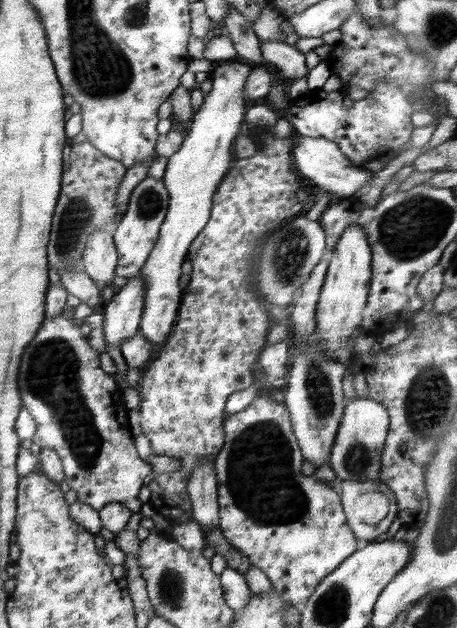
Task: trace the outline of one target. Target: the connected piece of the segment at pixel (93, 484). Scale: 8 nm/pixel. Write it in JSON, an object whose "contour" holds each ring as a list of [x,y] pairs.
{"contour":[[[65,314],[46,318],[37,333],[37,343],[25,351],[25,363],[21,363],[21,391],[25,391],[25,408],[38,423],[32,443],[41,448],[54,449],[62,459],[64,480],[77,493],[77,500],[96,510],[110,503],[122,503],[131,513],[139,513],[138,495],[143,479],[151,473],[151,464],[142,460],[136,450],[135,436],[127,420],[128,409],[123,403],[123,389],[101,369],[99,353],[87,345],[87,337],[81,335],[79,325],[73,325]]]}

